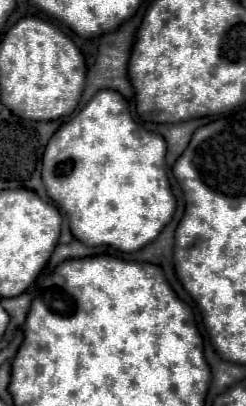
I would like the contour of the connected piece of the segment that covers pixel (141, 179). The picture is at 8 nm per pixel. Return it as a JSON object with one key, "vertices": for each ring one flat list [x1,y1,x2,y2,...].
{"vertices":[[104,89,50,137,42,161,42,183,48,197,68,215,70,231,78,241,138,251,158,237,176,209,164,155,164,139,140,129,122,95]]}

